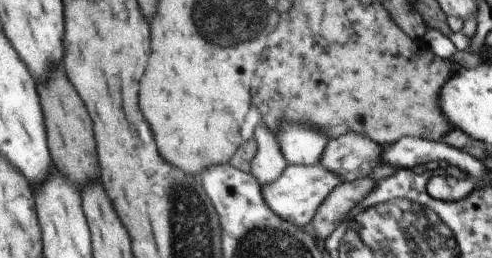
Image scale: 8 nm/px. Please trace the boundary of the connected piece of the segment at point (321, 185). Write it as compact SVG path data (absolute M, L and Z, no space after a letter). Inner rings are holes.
M319 162L309 166L287 164L273 182L261 185L261 195L268 204L270 211L274 212L274 215L301 228L308 221L312 221L317 207L322 205L330 190L340 185L340 183L342 183L341 179L321 166Z

